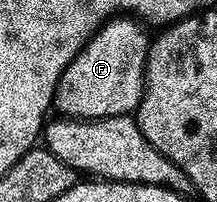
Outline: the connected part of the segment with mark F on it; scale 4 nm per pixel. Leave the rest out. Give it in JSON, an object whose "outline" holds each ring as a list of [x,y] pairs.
{"outline":[[[113,17],[103,23],[60,75],[55,110],[70,119],[132,115],[144,95],[144,62],[148,56],[150,35],[143,29],[132,17]]]}

